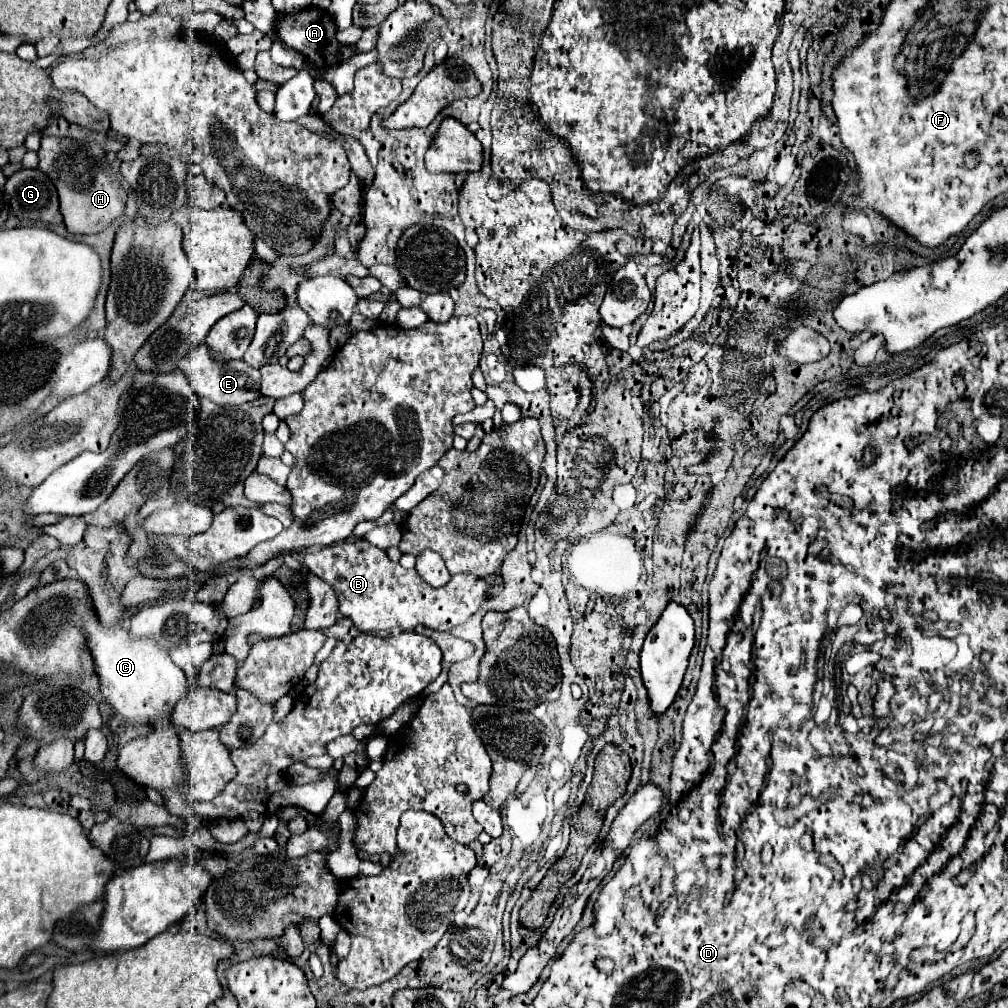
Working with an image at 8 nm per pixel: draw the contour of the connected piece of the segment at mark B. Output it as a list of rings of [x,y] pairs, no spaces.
[[[346,539],[324,549],[312,549],[304,555],[304,563],[308,571],[332,583],[340,601],[340,613],[348,613],[360,631],[408,631],[416,625],[450,631],[474,615],[490,591],[488,581],[472,573],[458,573],[450,579],[436,551],[422,551],[416,557],[416,569],[404,569],[400,563],[392,563],[386,551],[368,545],[364,539]]]

